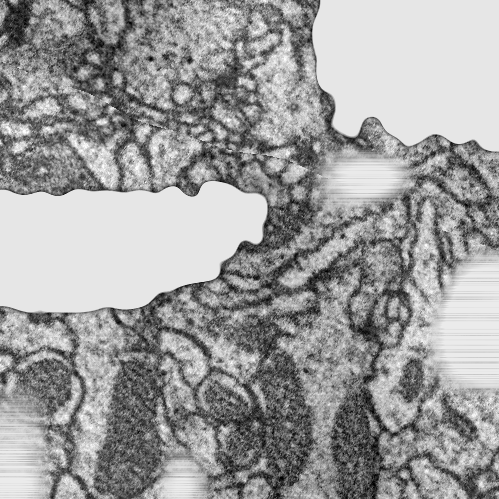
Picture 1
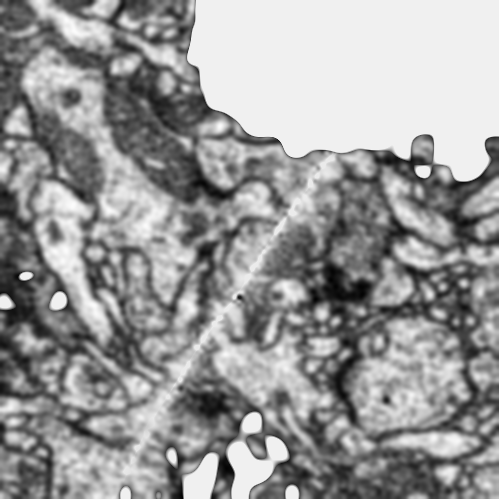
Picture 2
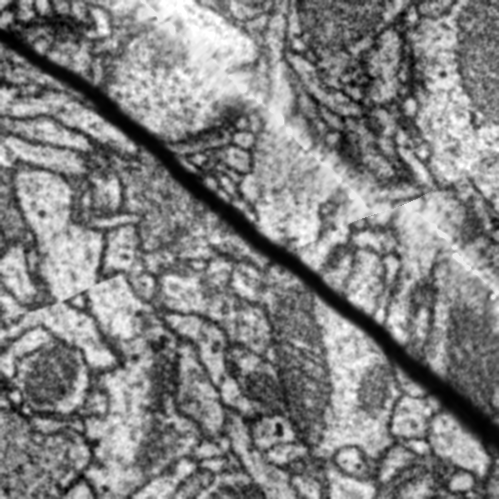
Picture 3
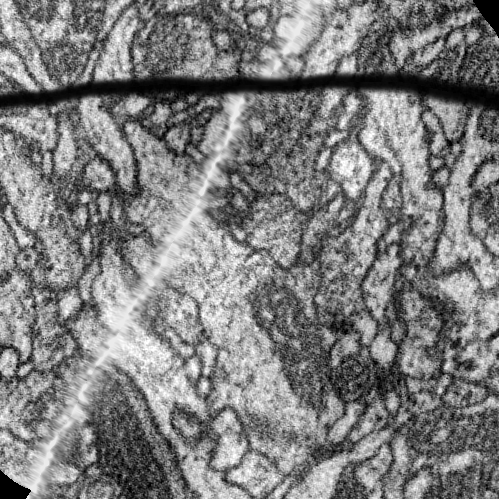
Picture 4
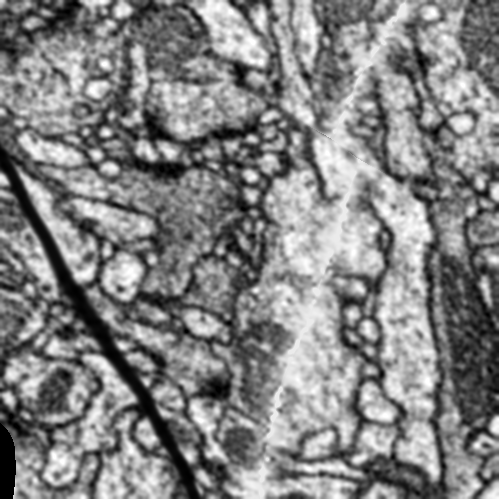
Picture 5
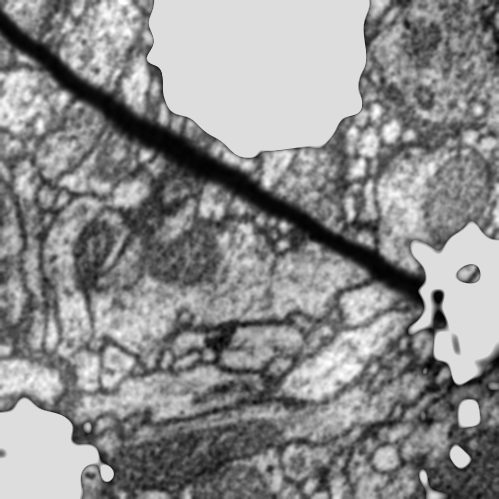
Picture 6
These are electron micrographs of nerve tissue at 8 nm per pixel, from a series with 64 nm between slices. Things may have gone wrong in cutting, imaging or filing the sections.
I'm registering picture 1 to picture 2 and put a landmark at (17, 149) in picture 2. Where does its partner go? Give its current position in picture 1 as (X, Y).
(398, 468)

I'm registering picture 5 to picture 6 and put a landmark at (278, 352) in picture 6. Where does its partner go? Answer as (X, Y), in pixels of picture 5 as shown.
(370, 242)

